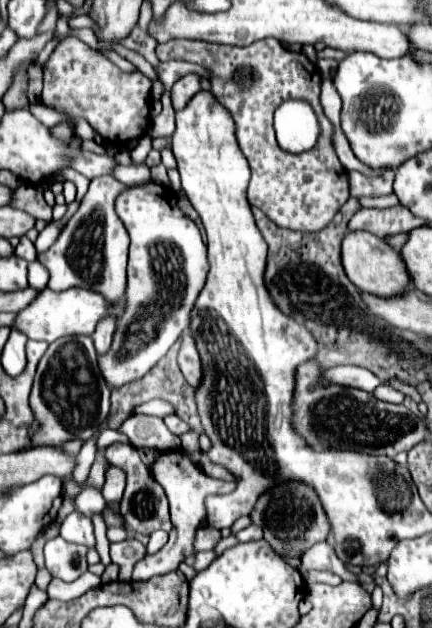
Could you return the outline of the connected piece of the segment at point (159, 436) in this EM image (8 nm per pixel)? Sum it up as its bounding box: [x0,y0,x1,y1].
[119,416,179,452]

